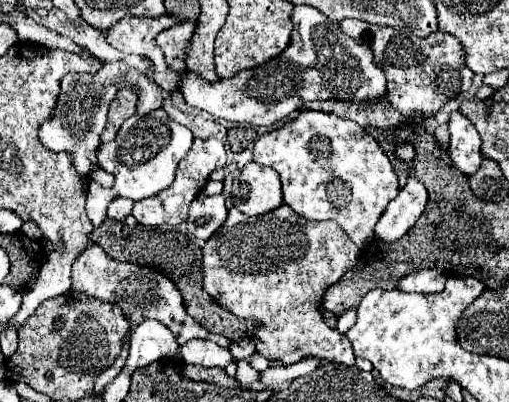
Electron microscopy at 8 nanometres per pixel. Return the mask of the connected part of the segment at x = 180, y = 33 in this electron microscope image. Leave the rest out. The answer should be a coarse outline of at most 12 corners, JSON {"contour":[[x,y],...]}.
{"contour":[[196,22],[160,32],[158,46],[168,66],[186,72],[186,50]]}

